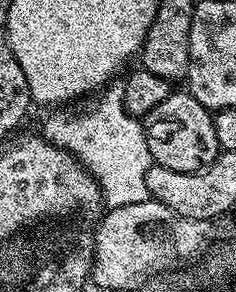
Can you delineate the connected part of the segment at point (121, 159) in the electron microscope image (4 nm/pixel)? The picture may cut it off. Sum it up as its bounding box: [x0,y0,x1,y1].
[40,83,153,208]

